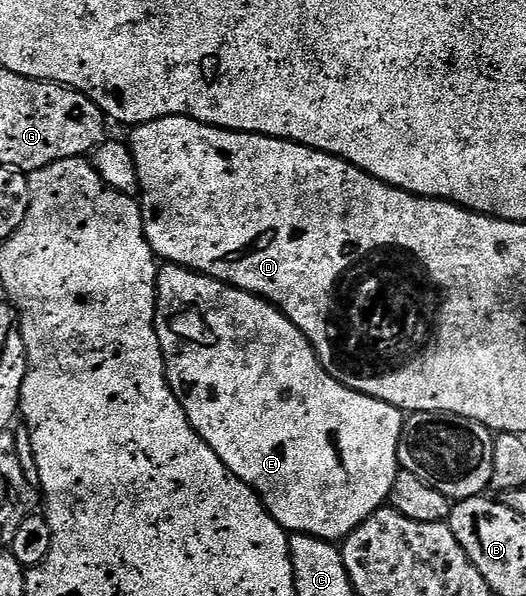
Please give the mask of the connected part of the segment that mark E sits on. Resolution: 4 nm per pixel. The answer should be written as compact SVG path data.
M165 263L156 274L156 333L164 355L164 372L168 375L168 384L186 410L190 426L208 443L210 450L222 458L222 462L235 476L242 478L242 482L249 484L259 494L266 510L284 527L285 532L343 542L362 522L366 522L366 518L389 503L394 478L400 468L396 455L405 413L378 398L350 390L339 379L335 380L337 377L324 369L302 330L298 330L298 326L294 326L294 322L290 322L290 318L283 316L268 300L213 276L203 276L201 272L190 272L177 264Z

